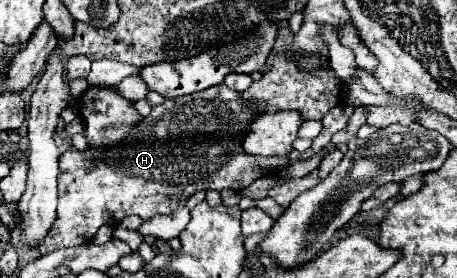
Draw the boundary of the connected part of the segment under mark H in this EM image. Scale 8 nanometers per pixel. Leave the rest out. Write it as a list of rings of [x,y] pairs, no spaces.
[[[218,84],[212,88],[206,88],[196,94],[186,94],[178,98],[170,98],[164,104],[156,106],[150,116],[126,136],[126,140],[114,148],[108,148],[106,152],[98,152],[96,148],[86,148],[84,152],[78,152],[74,146],[68,146],[68,150],[60,156],[60,174],[58,174],[58,210],[56,220],[52,228],[48,230],[46,238],[38,244],[40,254],[50,254],[60,248],[70,248],[78,244],[88,244],[96,230],[102,224],[118,224],[128,214],[138,214],[142,220],[150,220],[156,214],[170,214],[178,208],[186,206],[186,200],[198,192],[198,190],[244,190],[250,186],[256,178],[262,178],[266,174],[272,174],[276,178],[276,186],[268,190],[268,196],[274,198],[280,206],[288,206],[298,192],[304,192],[306,188],[312,188],[322,180],[320,168],[314,172],[302,176],[302,178],[282,178],[282,172],[288,170],[290,160],[288,156],[254,156],[248,154],[242,148],[242,140],[246,138],[248,126],[258,118],[258,110],[250,108],[246,104],[246,98],[242,98],[236,90],[230,90],[226,84]]]

